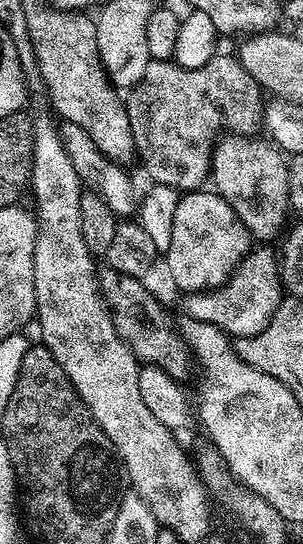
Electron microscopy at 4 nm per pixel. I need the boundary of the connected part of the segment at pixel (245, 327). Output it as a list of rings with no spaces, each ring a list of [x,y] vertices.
[[[259,244],[250,250],[223,286],[216,290],[188,293],[186,313],[199,322],[221,328],[235,340],[257,336],[257,332],[261,332],[267,327],[269,320],[273,320],[285,297],[283,281],[279,278],[276,251],[274,253],[267,246],[270,245]]]

